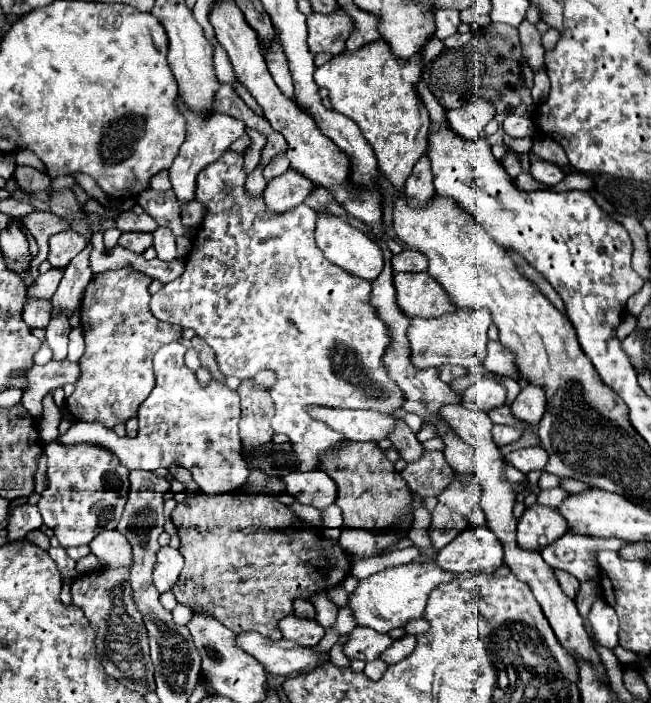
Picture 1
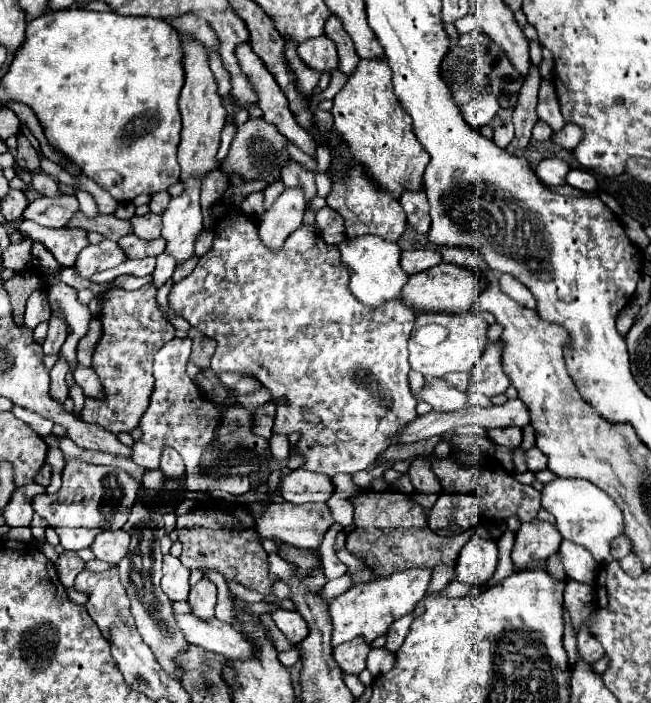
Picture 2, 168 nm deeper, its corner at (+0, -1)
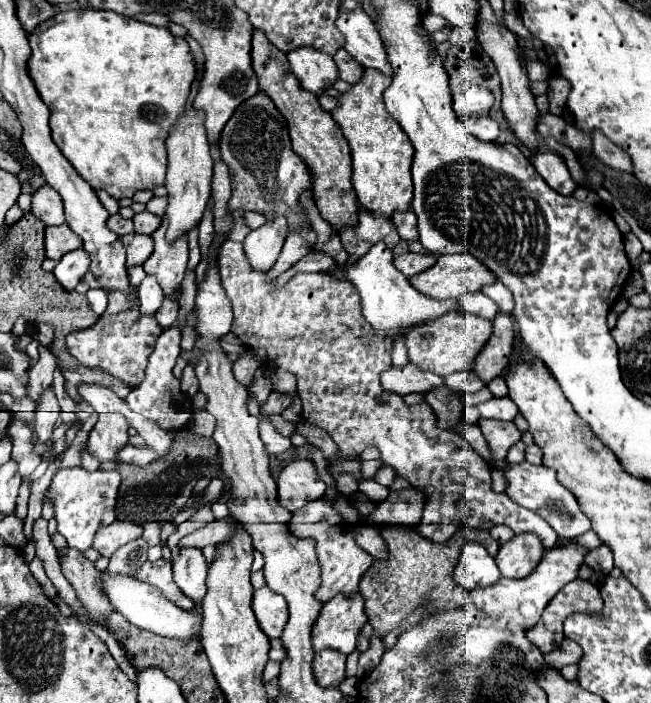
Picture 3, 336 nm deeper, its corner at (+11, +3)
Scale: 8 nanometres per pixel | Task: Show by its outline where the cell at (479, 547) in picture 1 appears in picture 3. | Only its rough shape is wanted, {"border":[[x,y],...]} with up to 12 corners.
{"border":[[466,543],[454,581],[466,591],[498,583],[484,545]]}

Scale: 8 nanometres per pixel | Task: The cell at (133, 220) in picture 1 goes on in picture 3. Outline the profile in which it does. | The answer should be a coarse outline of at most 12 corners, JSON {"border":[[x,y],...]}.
{"border":[[150,211],[134,215],[134,231],[152,235],[162,217]]}

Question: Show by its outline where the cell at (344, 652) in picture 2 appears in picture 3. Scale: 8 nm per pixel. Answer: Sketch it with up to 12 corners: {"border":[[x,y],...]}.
{"border":[[332,649],[314,655],[312,671],[322,687],[346,679],[346,655]]}

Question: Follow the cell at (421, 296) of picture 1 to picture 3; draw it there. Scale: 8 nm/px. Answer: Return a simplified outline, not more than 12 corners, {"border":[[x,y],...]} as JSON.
{"border":[[440,255],[410,279],[432,299],[478,293],[496,277],[474,255]]}

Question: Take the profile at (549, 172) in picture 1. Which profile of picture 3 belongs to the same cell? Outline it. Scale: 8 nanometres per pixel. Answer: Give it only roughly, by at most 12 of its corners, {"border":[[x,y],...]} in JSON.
{"border":[[552,151],[532,157],[542,179],[560,195],[572,195],[578,183],[566,161]]}

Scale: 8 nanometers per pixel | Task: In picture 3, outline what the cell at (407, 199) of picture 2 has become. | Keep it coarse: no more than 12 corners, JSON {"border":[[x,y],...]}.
{"border":[[412,211],[394,213],[392,223],[406,241],[418,239]]}

